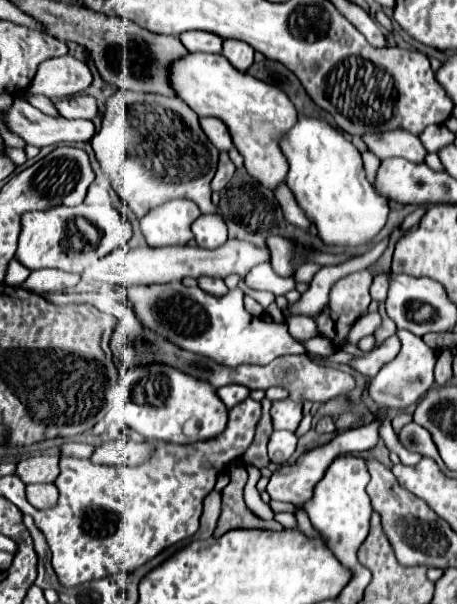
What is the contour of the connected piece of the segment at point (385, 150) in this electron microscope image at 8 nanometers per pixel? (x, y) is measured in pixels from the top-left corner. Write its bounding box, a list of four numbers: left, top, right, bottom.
[363,131,427,163]

